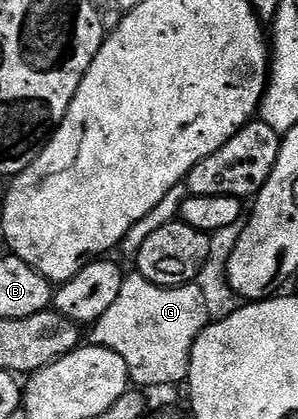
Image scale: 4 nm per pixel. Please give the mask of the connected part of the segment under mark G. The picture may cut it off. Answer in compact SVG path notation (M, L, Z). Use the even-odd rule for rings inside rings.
M139 273L127 276L119 291L114 305L102 313L102 317L91 328L91 342L118 353L126 361L131 382L137 388L172 387L175 383L183 384L188 378L190 357L194 349L194 341L204 332L210 322L208 316L208 299L200 288L199 282L187 283L181 287L163 287L146 281Z

